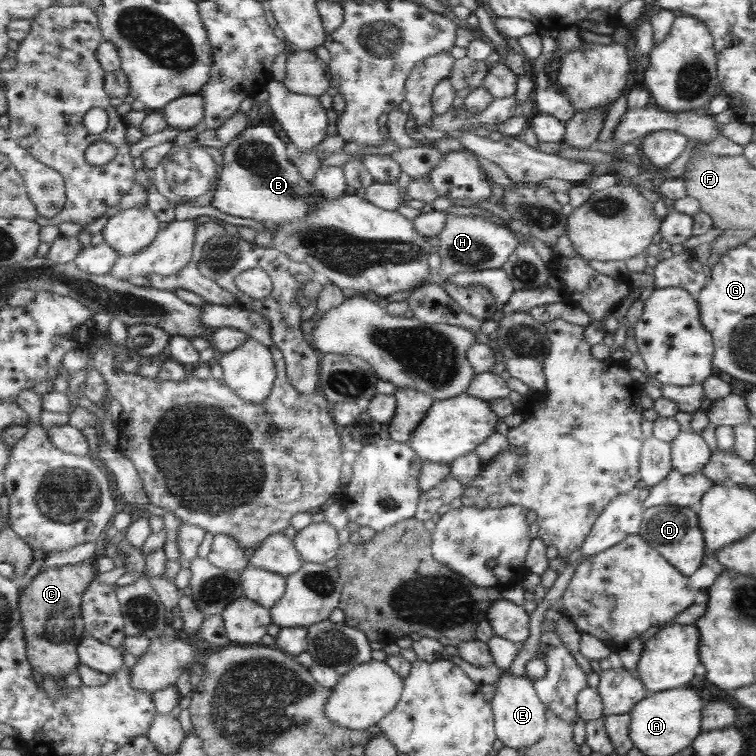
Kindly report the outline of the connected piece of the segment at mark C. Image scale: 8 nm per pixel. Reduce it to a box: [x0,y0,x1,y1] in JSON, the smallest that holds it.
[20,558,96,684]

